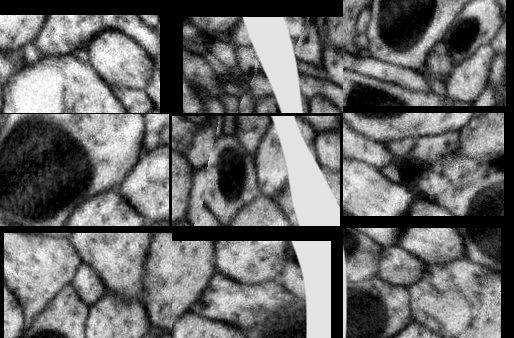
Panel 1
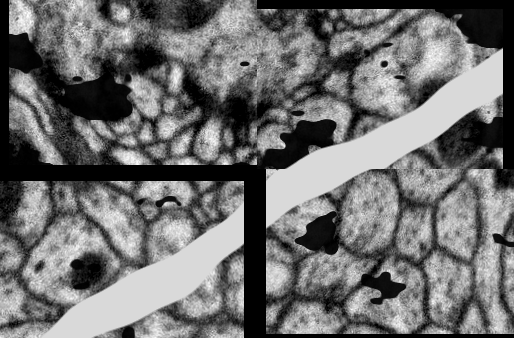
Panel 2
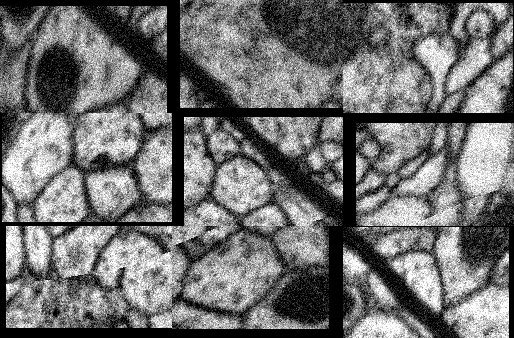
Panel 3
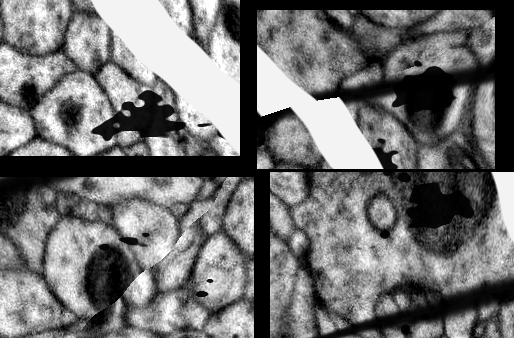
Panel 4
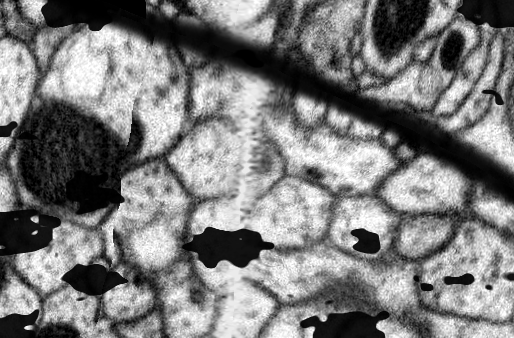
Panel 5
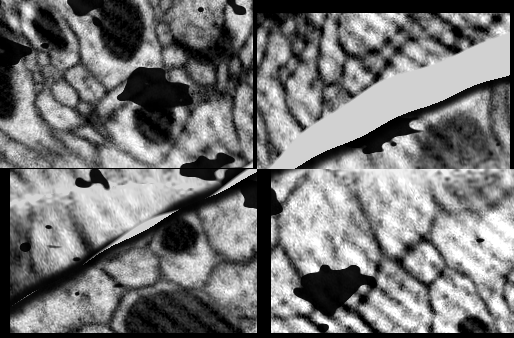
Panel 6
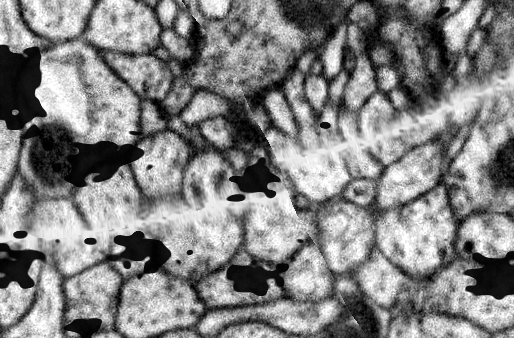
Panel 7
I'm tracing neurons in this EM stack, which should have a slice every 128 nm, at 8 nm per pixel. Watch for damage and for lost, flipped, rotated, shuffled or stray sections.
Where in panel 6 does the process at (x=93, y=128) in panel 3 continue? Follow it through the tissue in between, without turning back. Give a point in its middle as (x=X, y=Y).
(x=396, y=199)

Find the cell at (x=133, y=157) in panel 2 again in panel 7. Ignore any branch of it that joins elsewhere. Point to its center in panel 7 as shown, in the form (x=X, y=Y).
(x=360, y=164)

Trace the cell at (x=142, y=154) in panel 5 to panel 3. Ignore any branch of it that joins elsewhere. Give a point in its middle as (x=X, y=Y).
(x=95, y=43)

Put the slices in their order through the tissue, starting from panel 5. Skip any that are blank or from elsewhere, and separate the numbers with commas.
5, 1, 6, 7, 2, 4, 3

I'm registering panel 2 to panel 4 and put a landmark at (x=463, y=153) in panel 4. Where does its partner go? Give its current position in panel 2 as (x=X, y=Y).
(x=494, y=162)

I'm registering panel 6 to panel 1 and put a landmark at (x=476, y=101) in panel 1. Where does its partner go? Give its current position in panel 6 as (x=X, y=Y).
(x=45, y=103)

